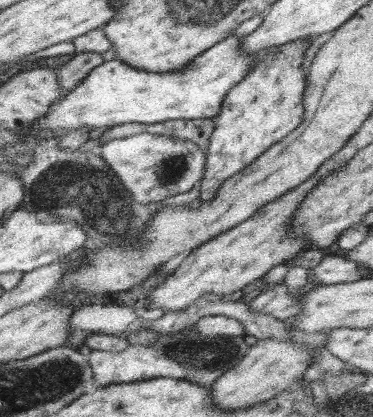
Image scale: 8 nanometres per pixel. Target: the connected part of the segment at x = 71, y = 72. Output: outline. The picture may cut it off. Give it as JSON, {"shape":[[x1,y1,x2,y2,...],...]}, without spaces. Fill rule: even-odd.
{"shape":[[97,52,75,54,70,61,56,70,61,92,67,94,67,92,73,90,91,70,97,68,103,61,103,55]]}

